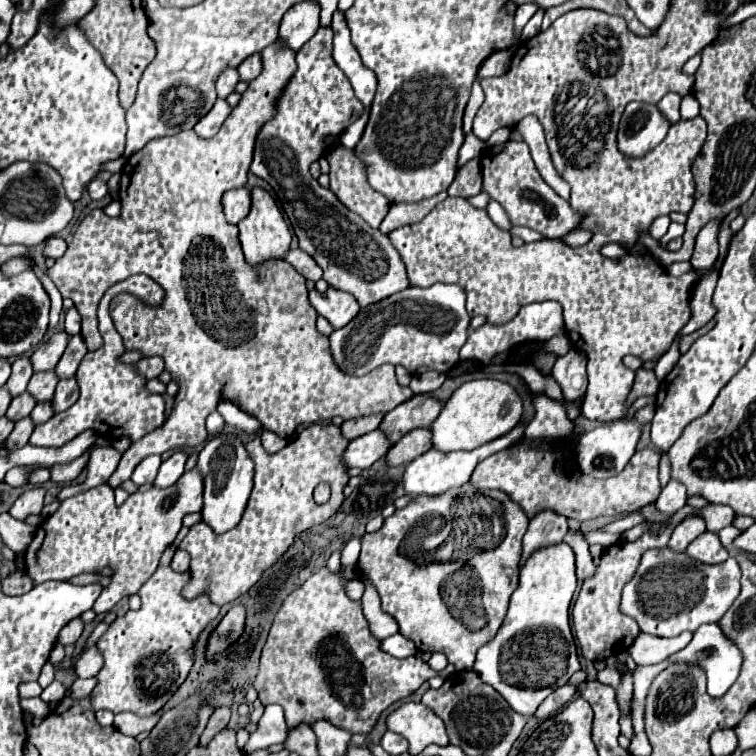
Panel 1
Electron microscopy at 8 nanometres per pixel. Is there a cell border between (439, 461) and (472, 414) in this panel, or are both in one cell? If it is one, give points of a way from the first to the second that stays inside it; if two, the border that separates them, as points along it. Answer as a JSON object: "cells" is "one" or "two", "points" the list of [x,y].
{"cells":"two","points":[[432,449],[446,453],[457,450],[474,450],[479,448],[479,446],[495,441],[495,438],[503,437],[520,424]]}

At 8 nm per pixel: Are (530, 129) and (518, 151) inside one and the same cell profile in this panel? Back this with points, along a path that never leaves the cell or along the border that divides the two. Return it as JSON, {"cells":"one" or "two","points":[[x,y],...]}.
{"cells":"two","points":[[523,140],[529,145],[531,156],[543,180],[559,196],[568,200]]}

